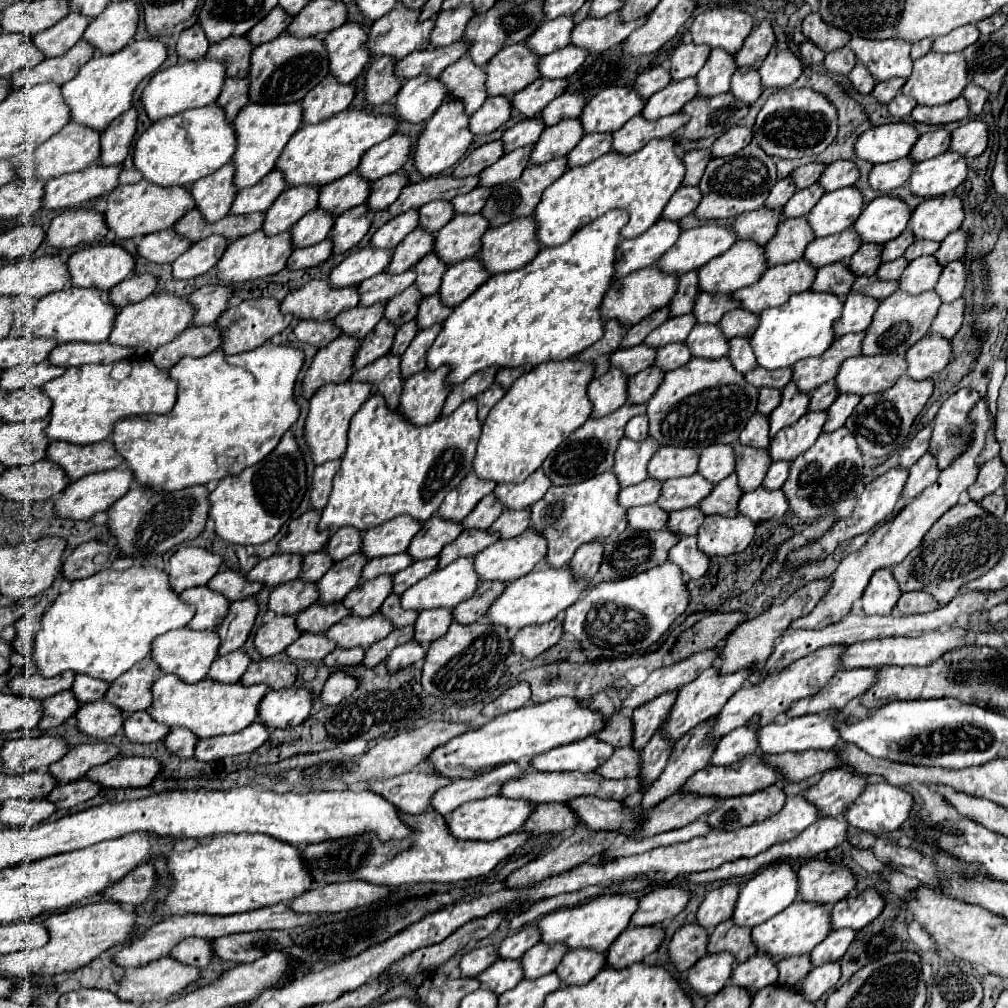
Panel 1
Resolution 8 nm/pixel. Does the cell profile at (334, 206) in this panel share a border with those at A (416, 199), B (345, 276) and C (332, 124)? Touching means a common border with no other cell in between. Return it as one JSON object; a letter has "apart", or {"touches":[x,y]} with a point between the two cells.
{"A":"apart","B":"apart","C":{"touches":[339,178]}}

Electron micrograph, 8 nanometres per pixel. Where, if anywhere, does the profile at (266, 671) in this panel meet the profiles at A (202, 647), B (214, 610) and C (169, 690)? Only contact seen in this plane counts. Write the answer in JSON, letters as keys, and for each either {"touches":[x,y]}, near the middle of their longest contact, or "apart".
{"A":"apart","B":"apart","C":{"touches":[255,684]}}

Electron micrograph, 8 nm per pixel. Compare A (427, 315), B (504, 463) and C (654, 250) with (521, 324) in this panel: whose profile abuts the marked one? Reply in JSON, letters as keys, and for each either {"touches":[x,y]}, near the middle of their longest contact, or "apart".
{"A":{"touches":[448,316]},"B":{"touches":[549,361]},"C":{"touches":[616,257]}}

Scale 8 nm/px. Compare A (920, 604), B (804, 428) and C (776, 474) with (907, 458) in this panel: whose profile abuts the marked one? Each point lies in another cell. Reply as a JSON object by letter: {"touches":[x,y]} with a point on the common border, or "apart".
{"A":"apart","B":"apart","C":"apart"}

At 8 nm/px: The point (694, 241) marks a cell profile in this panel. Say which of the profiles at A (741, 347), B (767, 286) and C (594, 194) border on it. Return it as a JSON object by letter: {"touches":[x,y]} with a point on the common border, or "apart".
{"A":"apart","B":"apart","C":"apart"}

